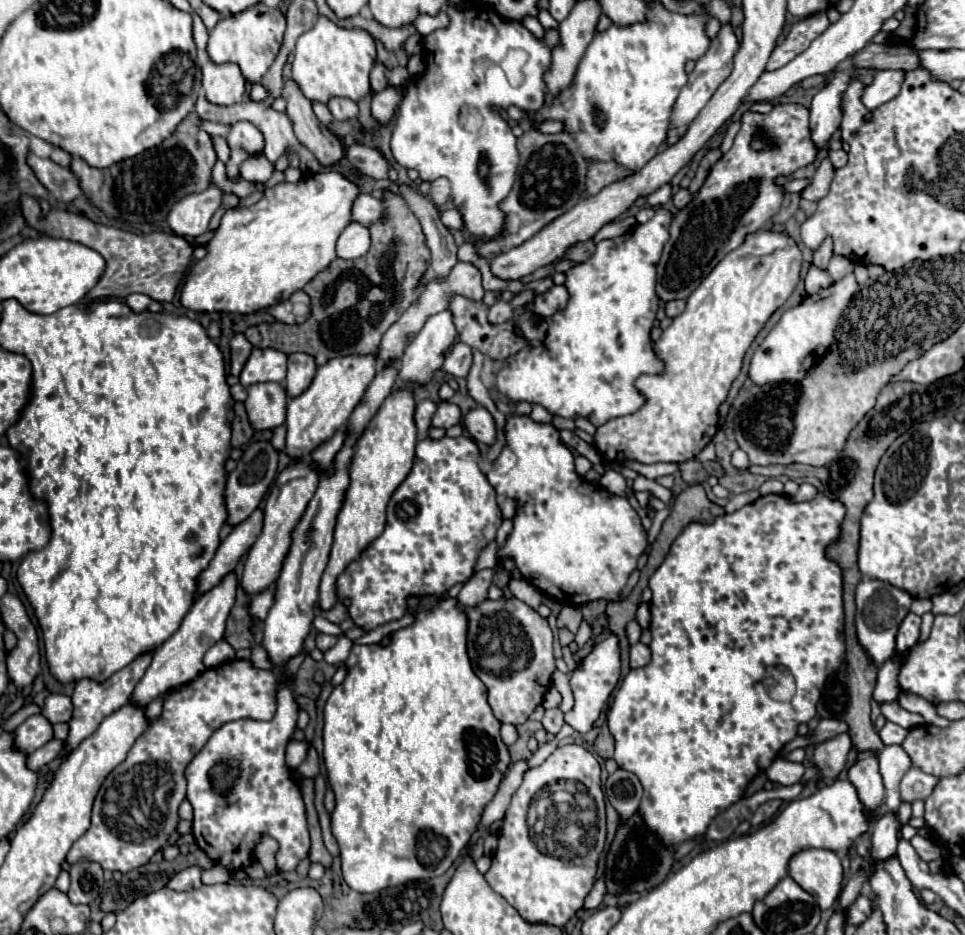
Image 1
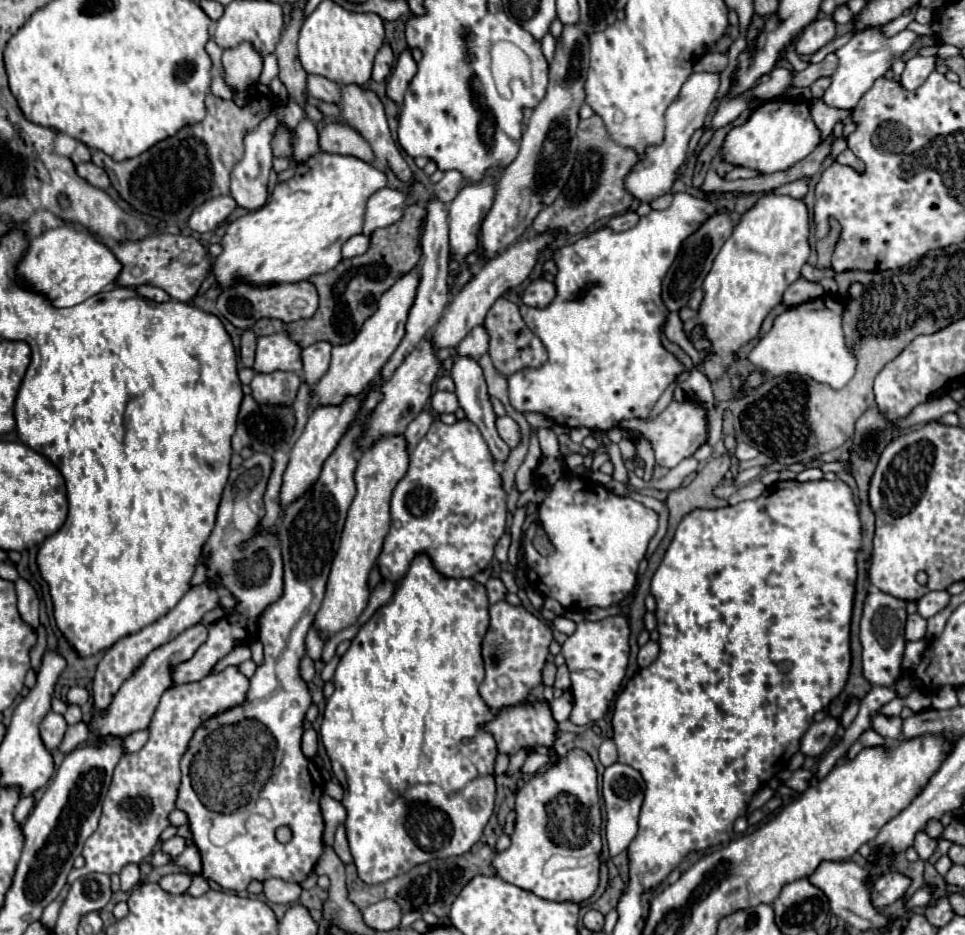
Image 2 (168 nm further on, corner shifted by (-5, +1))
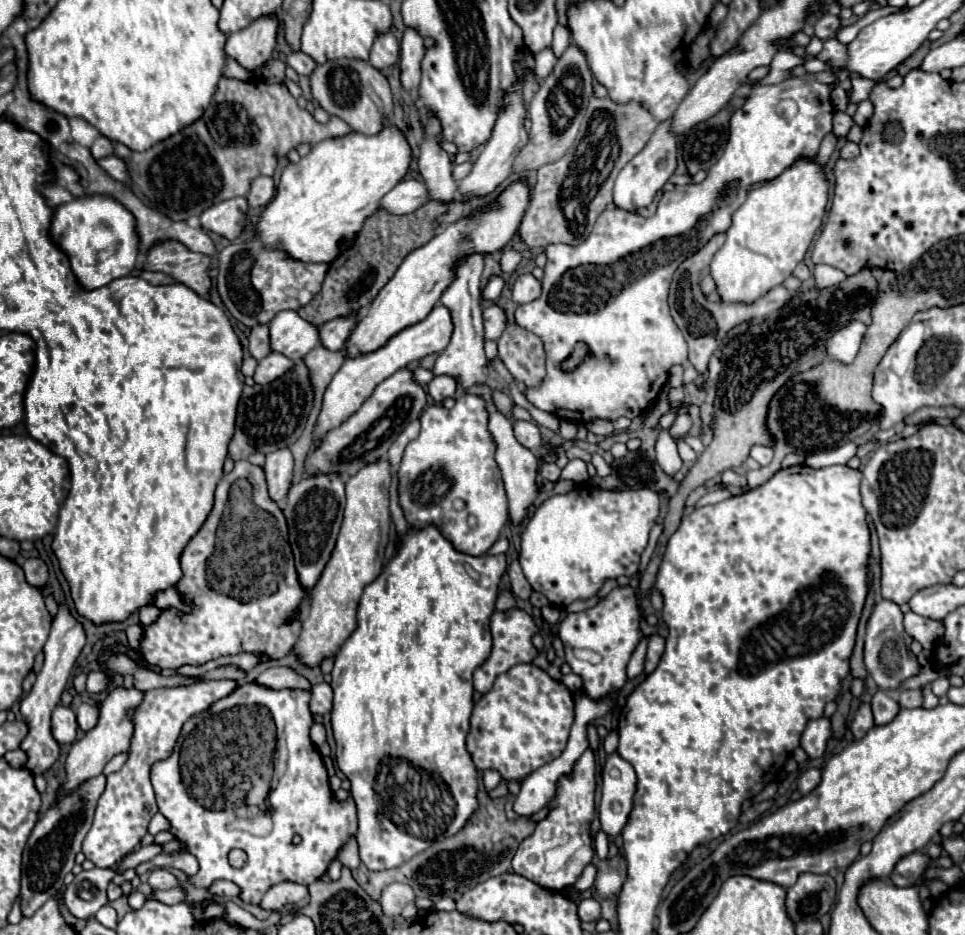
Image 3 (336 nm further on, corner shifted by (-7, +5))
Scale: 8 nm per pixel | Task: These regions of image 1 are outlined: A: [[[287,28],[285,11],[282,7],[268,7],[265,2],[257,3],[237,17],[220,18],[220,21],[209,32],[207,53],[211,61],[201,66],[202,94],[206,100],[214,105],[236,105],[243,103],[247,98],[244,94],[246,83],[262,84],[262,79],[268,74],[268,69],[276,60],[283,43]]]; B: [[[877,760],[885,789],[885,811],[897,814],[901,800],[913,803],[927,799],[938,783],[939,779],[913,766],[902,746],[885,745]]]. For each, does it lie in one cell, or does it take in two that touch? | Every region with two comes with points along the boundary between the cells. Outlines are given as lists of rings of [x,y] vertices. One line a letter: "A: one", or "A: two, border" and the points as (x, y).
A: two, border (211, 61), (216, 63), (233, 62), (240, 69), (246, 82)
B: two, border (913, 766), (901, 778), (899, 783), (898, 795), (901, 799)

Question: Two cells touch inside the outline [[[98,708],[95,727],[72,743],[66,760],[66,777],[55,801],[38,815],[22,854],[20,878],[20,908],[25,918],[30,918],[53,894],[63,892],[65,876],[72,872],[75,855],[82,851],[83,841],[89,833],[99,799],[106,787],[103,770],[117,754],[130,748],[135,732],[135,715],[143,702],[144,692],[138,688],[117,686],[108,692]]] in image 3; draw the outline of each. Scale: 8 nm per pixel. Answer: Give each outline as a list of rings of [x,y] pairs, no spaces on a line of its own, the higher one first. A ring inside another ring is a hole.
[[[117,686],[108,692],[107,698],[98,708],[98,720],[95,727],[86,732],[80,739],[72,743],[66,760],[66,777],[61,785],[62,790],[72,790],[81,781],[88,780],[103,773],[103,770],[117,754],[126,752],[130,748],[135,732],[135,715],[137,708],[143,702],[144,692],[138,688]]]
[[[101,773],[81,781],[72,790],[60,788],[55,801],[38,815],[22,854],[20,908],[23,917],[30,918],[53,894],[63,892],[63,878],[72,872],[75,855],[82,851],[83,841],[92,826],[95,810],[105,787],[106,775]]]

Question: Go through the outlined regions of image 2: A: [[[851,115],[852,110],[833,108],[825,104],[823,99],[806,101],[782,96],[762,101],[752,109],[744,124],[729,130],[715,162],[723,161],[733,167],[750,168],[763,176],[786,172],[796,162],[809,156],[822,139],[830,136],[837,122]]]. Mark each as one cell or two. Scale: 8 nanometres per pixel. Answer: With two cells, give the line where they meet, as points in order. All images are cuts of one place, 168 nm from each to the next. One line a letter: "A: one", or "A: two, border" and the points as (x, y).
A: two, border (810, 101), (809, 110), (811, 118), (820, 131), (821, 139)

